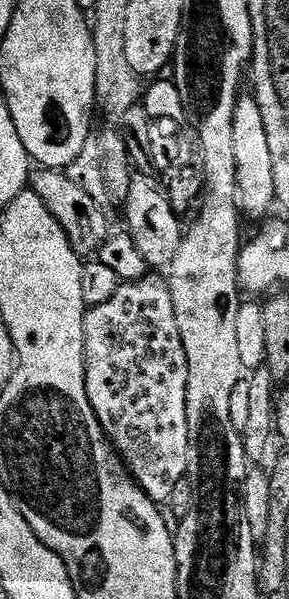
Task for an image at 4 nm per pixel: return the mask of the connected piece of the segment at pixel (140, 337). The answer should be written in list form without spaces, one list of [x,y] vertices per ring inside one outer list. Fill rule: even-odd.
[[[157,274],[144,276],[142,280],[130,280],[122,283],[117,293],[107,302],[99,306],[89,308],[85,314],[85,381],[87,382],[87,394],[99,422],[103,426],[106,436],[117,450],[117,455],[125,462],[130,476],[136,480],[137,485],[159,506],[168,505],[171,494],[175,494],[175,486],[182,480],[189,470],[189,457],[191,445],[189,443],[189,422],[187,412],[187,378],[189,367],[187,366],[187,350],[183,350],[183,338],[179,334],[179,322],[175,318],[175,302],[171,298],[171,290],[164,279]]]

